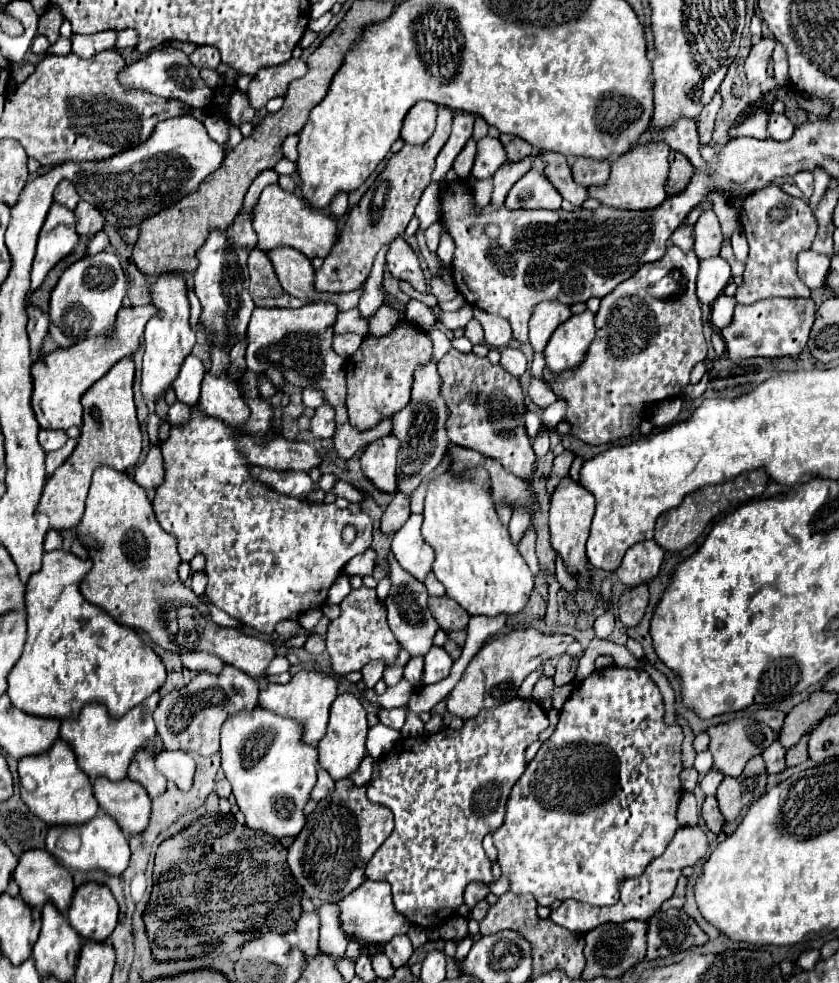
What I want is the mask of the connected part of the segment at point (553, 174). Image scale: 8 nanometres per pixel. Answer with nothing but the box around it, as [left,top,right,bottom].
[531,152,587,208]

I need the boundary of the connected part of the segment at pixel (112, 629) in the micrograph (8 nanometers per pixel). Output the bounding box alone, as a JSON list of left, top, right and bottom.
[7,550,167,720]

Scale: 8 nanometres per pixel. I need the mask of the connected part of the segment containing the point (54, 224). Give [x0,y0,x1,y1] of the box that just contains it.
[31,202,79,290]

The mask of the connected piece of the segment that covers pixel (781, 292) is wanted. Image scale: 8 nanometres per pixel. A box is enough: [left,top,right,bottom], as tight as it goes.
[737,184,817,304]

